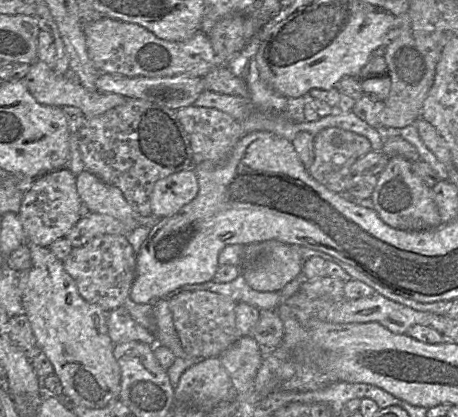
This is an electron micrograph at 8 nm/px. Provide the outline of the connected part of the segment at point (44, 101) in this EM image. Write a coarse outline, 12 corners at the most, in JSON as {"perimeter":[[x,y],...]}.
{"perimeter":[[39,60],[23,81],[39,104],[77,107],[86,119],[127,99],[89,91]]}

